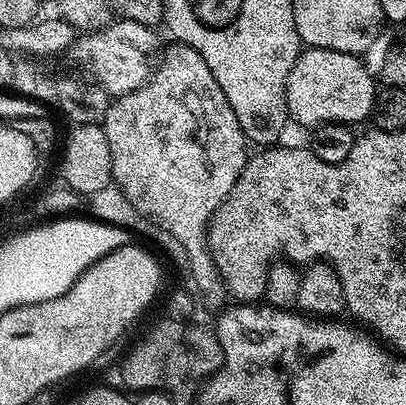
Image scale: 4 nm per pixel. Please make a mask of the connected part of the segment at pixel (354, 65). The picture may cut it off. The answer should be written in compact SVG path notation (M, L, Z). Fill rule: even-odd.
M308 47L301 50L286 81L289 120L305 129L315 129L323 123L357 125L363 119L365 122L371 116L372 106L376 103L378 84L364 68L364 61L361 56L334 49Z

